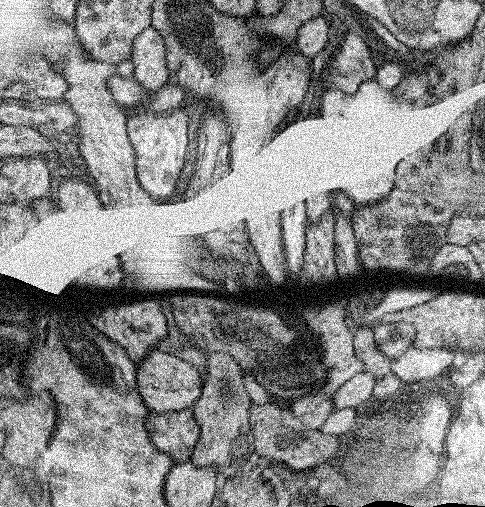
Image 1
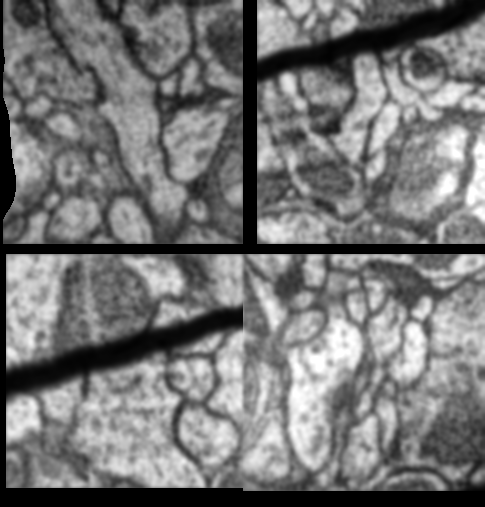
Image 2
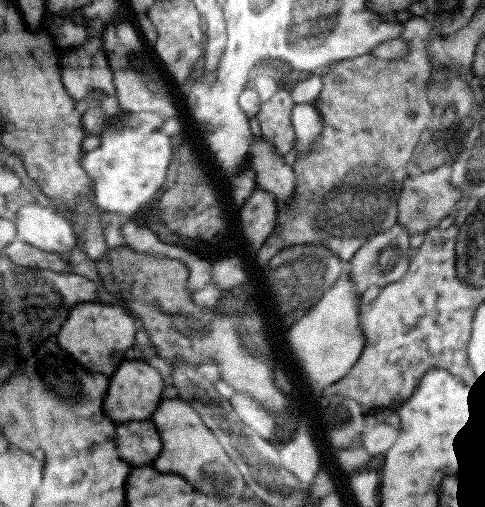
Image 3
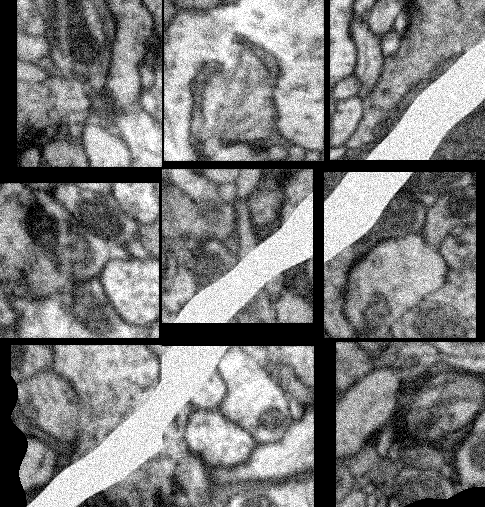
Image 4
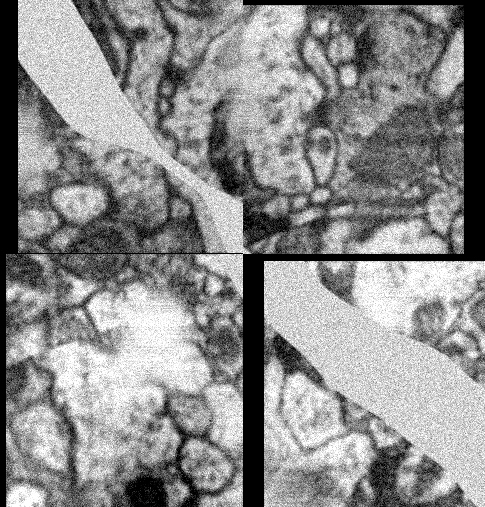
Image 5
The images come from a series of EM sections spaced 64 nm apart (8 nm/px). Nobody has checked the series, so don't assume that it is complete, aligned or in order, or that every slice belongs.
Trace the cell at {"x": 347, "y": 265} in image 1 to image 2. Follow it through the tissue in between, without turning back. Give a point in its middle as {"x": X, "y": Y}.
{"x": 384, "y": 406}

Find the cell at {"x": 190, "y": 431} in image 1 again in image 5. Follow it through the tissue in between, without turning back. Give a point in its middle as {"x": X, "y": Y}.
{"x": 192, "y": 415}

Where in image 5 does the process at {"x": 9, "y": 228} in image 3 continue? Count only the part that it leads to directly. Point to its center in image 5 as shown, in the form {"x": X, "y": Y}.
{"x": 32, "y": 225}

